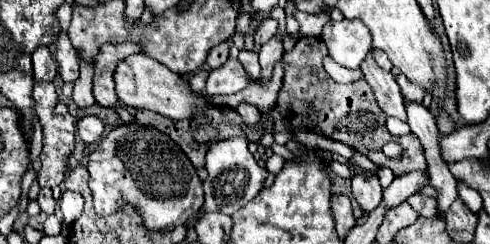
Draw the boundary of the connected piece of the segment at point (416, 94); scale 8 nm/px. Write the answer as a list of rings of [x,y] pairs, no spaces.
[[[399,74],[397,76],[397,84],[401,88],[401,94],[407,98],[407,100],[413,100],[413,102],[421,102],[423,96],[425,96],[425,90],[421,86],[415,86],[405,74]]]

